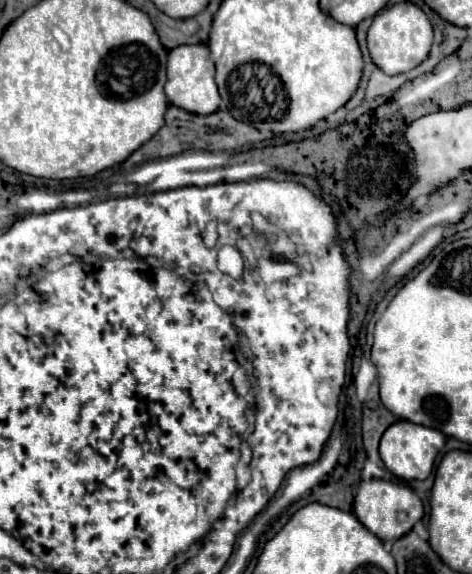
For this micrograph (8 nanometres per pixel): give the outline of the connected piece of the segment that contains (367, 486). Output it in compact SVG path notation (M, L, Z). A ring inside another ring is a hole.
M373 478L373 480L365 480L365 482L359 484L357 494L355 494L353 512L359 518L359 522L369 532L373 532L377 538L397 540L401 536L405 536L415 526L415 522L421 520L423 504L409 486L405 486L405 484L397 482L397 480Z

